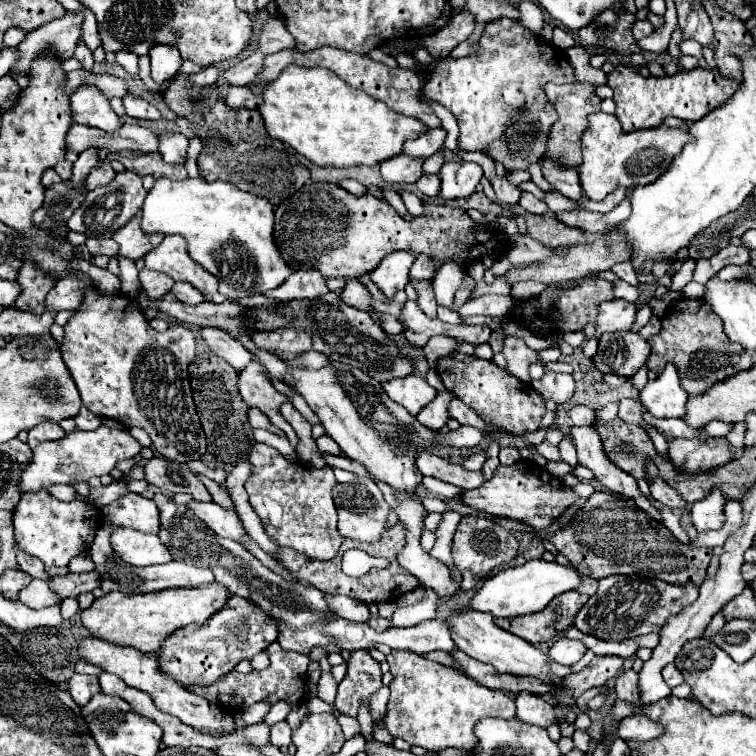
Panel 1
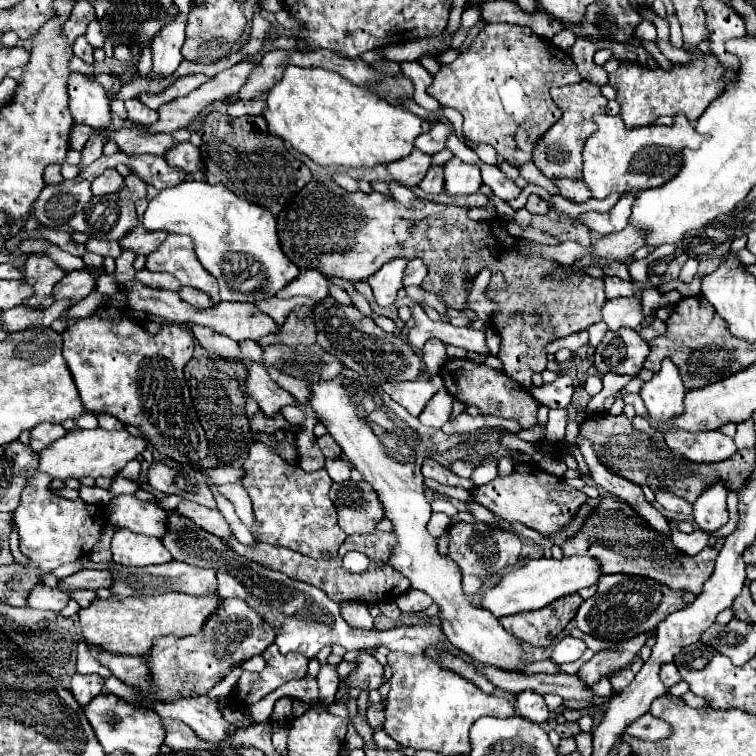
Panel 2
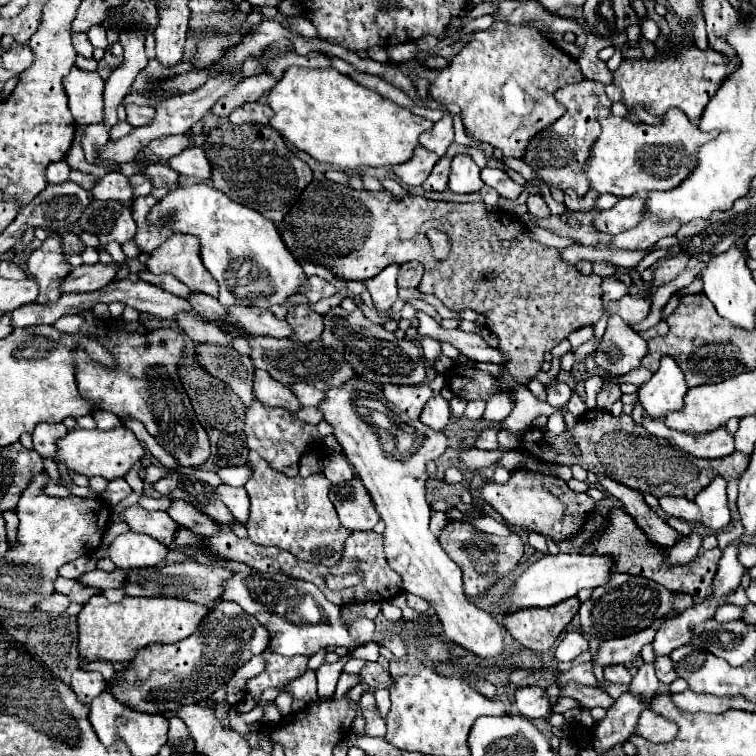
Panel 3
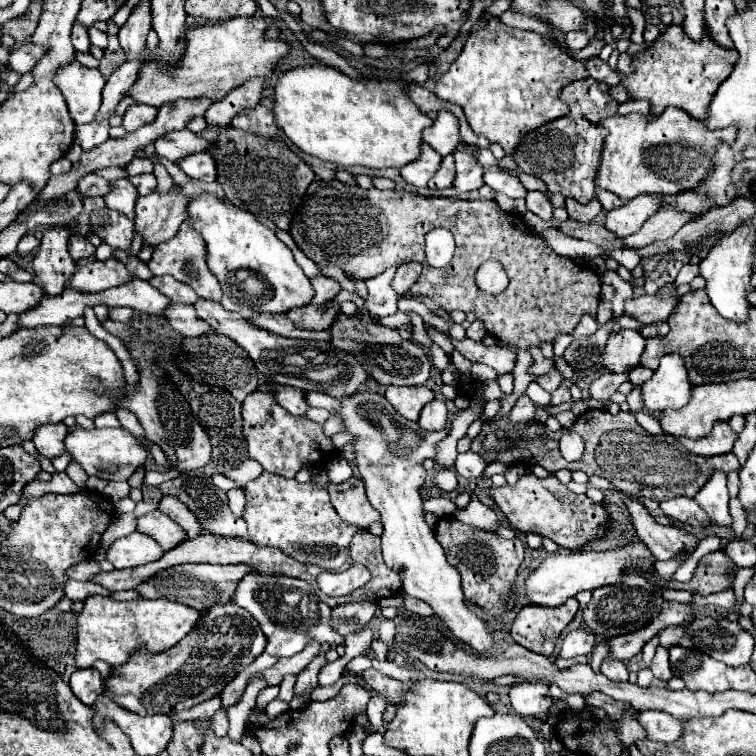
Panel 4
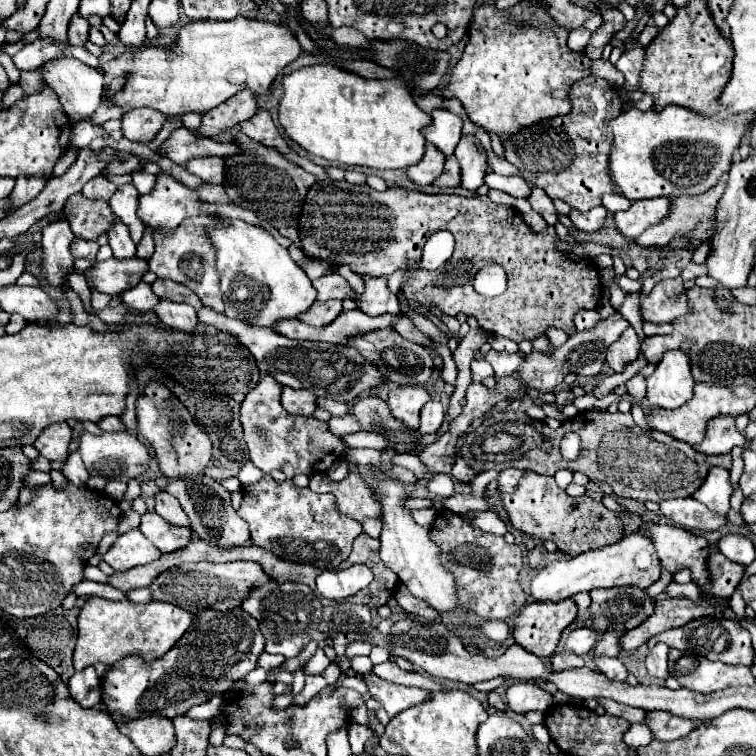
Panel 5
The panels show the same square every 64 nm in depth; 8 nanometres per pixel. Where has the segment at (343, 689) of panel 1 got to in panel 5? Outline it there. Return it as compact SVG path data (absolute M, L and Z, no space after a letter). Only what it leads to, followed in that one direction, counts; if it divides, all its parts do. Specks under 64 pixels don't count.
M368 674L368 676L364 676L364 680L368 684L368 692L372 694L372 698L382 704L382 708L390 718L400 714L402 710L412 708L412 706L416 706L420 702L426 702L430 698L428 690L392 684L392 682L386 682L386 680L378 678L376 674Z

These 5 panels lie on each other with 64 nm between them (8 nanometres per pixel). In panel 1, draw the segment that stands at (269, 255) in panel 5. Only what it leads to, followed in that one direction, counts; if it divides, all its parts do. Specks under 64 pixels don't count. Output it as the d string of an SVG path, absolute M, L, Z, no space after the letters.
M156 180L142 206L142 230L184 236L192 260L218 276L220 294L228 300L264 294L278 288L294 272L282 260L274 242L274 206L222 180Z

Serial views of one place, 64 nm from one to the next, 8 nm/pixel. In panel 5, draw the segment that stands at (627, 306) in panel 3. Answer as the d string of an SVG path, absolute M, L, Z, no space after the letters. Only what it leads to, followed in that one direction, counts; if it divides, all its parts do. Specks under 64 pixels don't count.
M680 276L658 282L648 296L642 296L642 318L646 322L674 322L676 318L690 312L692 308L688 306L686 290Z

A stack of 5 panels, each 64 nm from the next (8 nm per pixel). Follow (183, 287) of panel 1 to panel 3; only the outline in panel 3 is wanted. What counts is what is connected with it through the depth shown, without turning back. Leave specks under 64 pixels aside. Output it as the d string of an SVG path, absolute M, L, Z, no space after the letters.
M194 292L188 302L190 302L190 306L194 308L196 314L200 314L202 318L212 320L212 322L222 320L222 316L224 316L224 312L226 312L226 308L224 308L216 298L204 296L204 294L198 294L198 292Z

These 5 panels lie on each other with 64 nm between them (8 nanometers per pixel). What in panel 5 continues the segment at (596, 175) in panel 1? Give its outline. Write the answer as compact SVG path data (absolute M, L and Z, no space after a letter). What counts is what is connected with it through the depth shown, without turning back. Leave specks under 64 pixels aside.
M676 104L662 110L624 110L610 124L614 146L610 152L610 176L618 192L628 200L658 196L702 194L718 184L730 170L732 154L742 134L754 122L754 112L734 116L702 116Z

